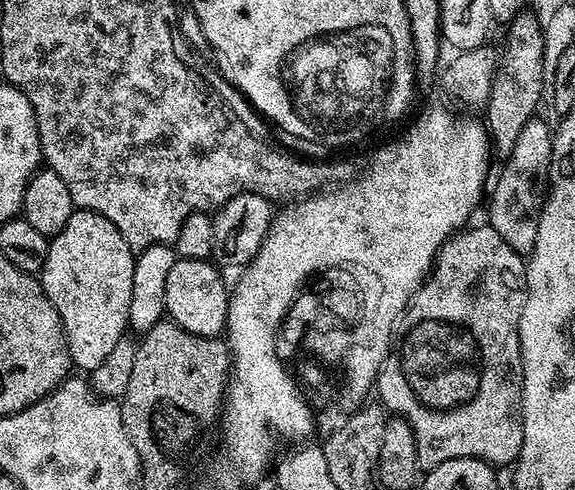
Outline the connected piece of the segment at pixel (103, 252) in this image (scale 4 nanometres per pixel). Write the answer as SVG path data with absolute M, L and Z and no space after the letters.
M77 209L71 214L71 219L65 221L65 229L53 236L49 242L49 253L41 272L41 282L47 292L49 301L57 309L61 317L61 325L65 329L65 337L69 345L72 364L79 367L80 372L90 373L113 353L121 333L128 330L127 296L133 289L134 258L129 257L129 248L125 237L119 235L113 221L98 218L93 211Z

